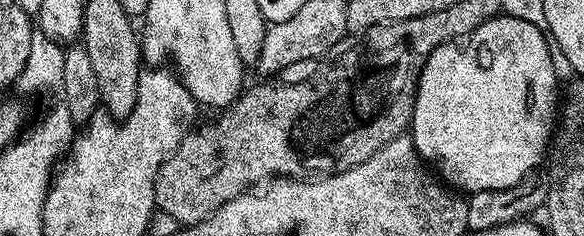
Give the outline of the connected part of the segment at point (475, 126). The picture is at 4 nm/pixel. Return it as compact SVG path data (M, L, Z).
M507 16L486 20L486 24L474 28L474 32L467 35L463 40L447 42L438 48L434 48L434 52L426 60L416 85L416 99L414 100L414 112L412 113L410 127L410 137L414 148L425 163L449 187L455 188L457 191L465 192L464 190L468 190L467 193L473 195L487 190L505 190L511 186L517 186L520 181L529 177L535 171L532 169L539 162L543 163L545 161L546 151L549 149L550 139L554 133L554 119L558 114L558 90L556 94L556 85L558 85L558 79L554 72L554 64L550 64L550 48L546 48L543 30L534 28L534 24L526 24L526 20L518 20Z

